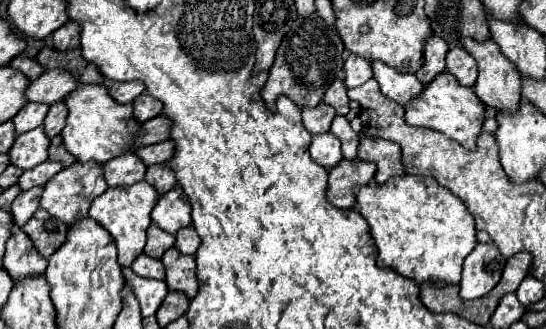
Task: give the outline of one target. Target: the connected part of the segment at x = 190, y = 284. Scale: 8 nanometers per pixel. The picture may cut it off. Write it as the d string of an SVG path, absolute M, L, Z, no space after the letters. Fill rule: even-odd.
M170 248L162 256L162 264L166 270L168 290L180 290L188 298L194 298L198 292L194 256L184 256L176 248Z

